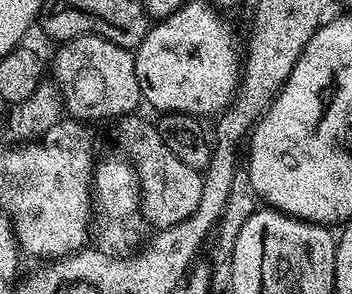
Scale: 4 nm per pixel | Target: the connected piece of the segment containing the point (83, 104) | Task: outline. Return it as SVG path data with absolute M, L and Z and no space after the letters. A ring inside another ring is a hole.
M73 36L71 40L57 45L58 53L54 56L53 83L58 86L62 95L62 106L67 117L78 122L86 120L110 120L125 118L139 111L138 104L143 103L140 82L136 78L134 52L128 48L116 46L116 42L104 39L103 36Z

